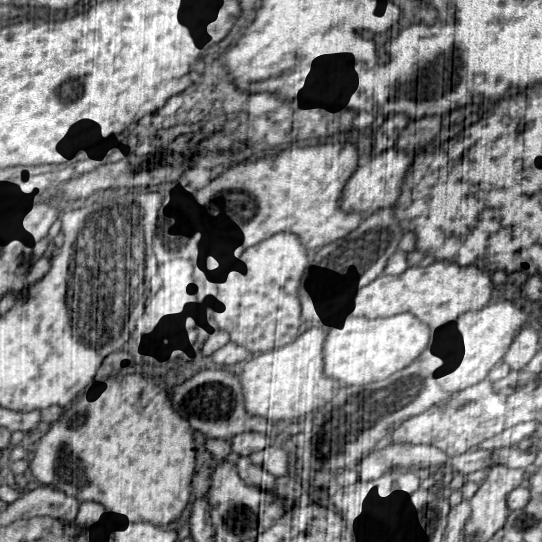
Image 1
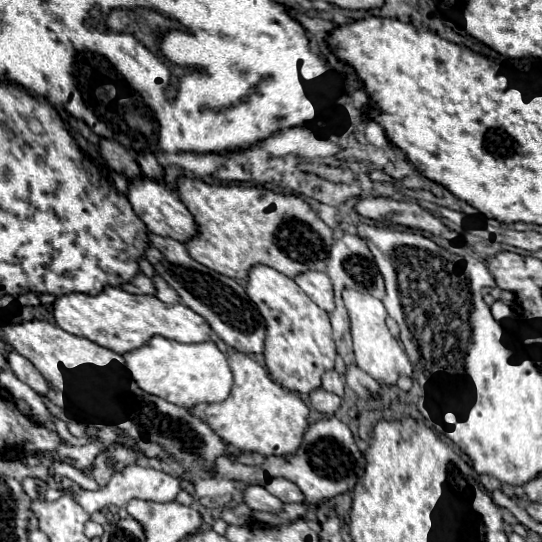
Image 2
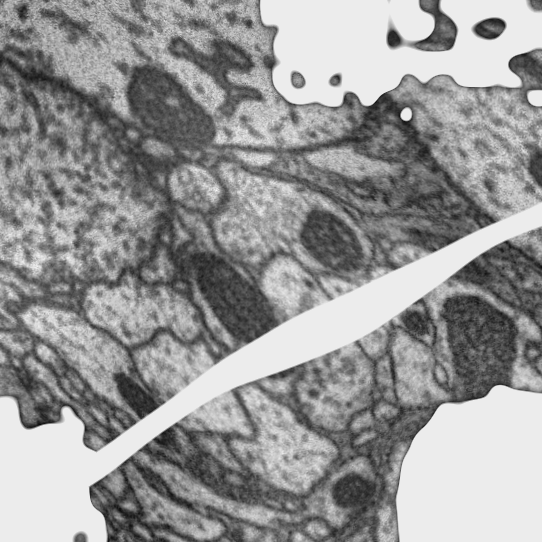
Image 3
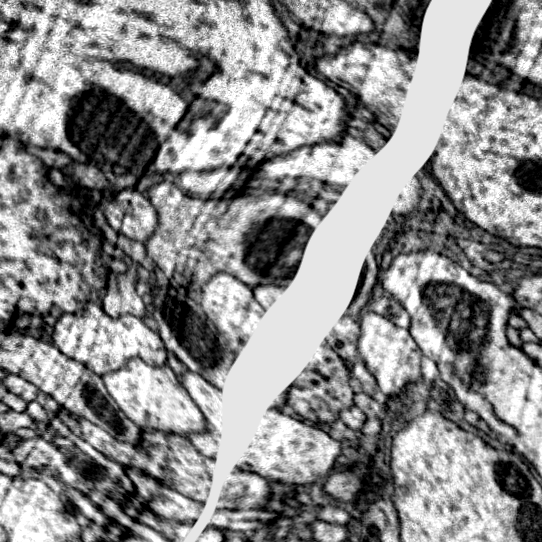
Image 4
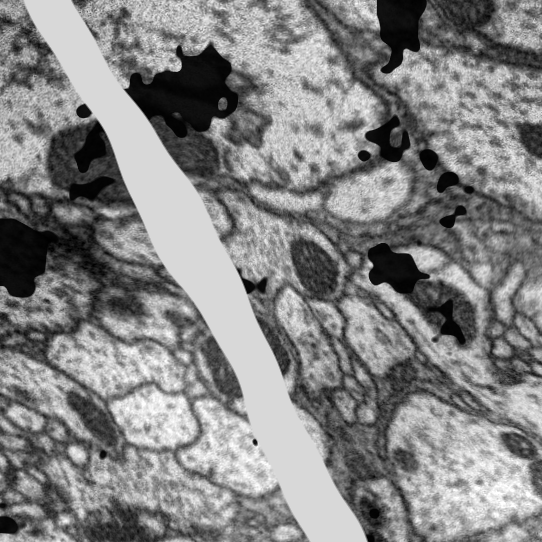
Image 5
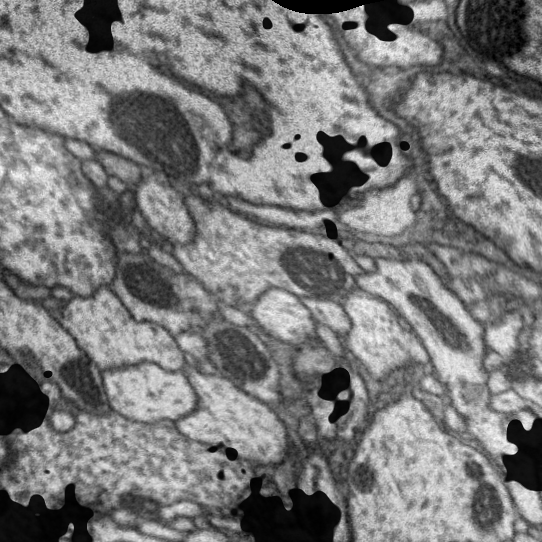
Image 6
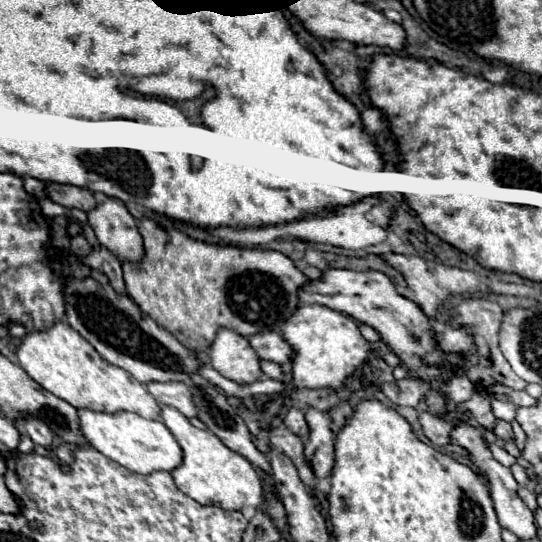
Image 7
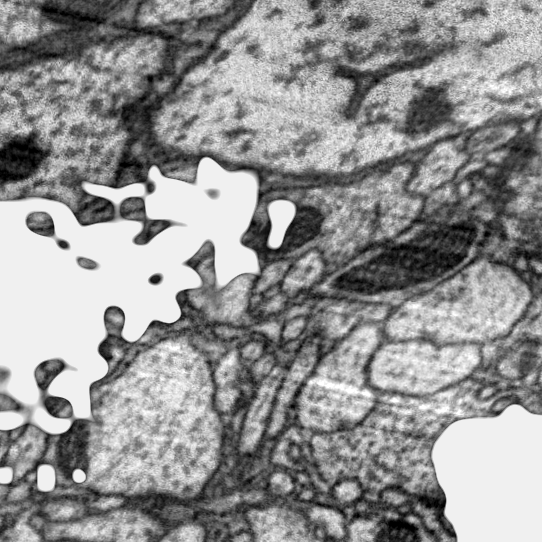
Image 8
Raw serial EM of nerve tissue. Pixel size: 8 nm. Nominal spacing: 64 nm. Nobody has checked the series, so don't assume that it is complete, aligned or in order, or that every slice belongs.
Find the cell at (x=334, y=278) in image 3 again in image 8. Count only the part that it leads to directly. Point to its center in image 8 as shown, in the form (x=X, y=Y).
(x=274, y=272)

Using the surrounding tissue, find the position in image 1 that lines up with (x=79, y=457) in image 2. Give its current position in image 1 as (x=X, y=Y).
(x=481, y=421)

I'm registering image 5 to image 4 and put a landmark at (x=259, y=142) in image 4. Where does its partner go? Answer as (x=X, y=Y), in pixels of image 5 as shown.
(x=295, y=162)

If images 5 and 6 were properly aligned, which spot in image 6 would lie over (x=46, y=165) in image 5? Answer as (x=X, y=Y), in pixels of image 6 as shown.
(x=106, y=120)

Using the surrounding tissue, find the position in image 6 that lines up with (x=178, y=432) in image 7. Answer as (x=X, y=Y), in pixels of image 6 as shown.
(x=193, y=379)

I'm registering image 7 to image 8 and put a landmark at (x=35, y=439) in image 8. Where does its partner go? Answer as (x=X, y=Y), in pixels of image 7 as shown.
(x=506, y=499)

